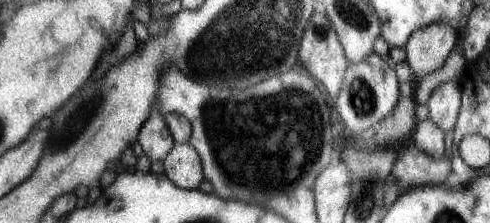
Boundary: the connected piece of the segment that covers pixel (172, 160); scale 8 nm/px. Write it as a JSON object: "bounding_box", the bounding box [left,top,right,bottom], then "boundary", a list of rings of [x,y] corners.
{"bounding_box":[164,142,207,190],"boundary":[[[192,142],[177,143],[164,164],[164,174],[183,189],[196,190],[207,179],[201,154]]]}

